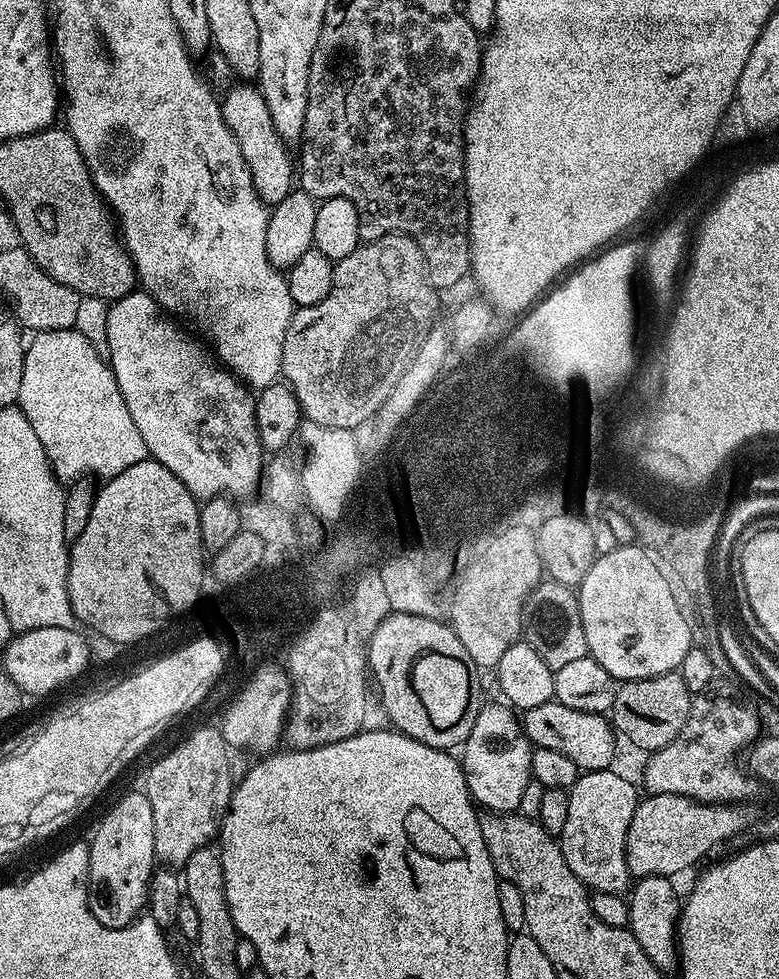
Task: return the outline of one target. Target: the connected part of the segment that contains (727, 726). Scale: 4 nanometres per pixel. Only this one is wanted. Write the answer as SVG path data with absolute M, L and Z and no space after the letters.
M700 694L695 697L690 706L690 718L686 718L686 726L682 726L682 730L678 734L678 738L674 738L674 742L670 742L670 746L659 748L656 752L651 753L647 757L648 760L644 764L644 788L645 793L657 796L658 794L678 794L685 796L691 800L702 800L705 804L719 804L721 802L748 802L748 799L756 792L757 781L743 767L736 765L736 752L743 753L749 746L755 744L762 736L762 718L748 704L743 704L740 700L735 700L732 696L708 696L712 694Z

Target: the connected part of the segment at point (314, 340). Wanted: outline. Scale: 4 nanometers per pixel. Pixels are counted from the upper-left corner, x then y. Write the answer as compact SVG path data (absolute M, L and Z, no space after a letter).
M389 234L361 243L359 248L354 249L346 258L335 261L334 264L334 282L330 286L330 294L322 298L309 308L296 308L292 313L292 321L286 330L286 342L282 342L282 366L280 367L283 379L286 381L293 394L298 398L300 410L305 421L317 424L318 426L327 426L327 424L350 425L356 424L356 421L364 420L368 413L372 412L376 405L384 400L388 394L388 389L396 383L397 377L404 372L405 365L409 361L414 361L415 354L422 346L426 334L437 323L438 313L436 307L440 300L437 289L432 287L428 281L428 267L422 258L422 250L418 250L418 242L414 242L408 236L399 234Z

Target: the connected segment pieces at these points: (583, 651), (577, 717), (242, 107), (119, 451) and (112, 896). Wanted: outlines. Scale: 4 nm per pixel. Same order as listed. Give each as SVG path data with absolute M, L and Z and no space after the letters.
M541 579L534 591L524 599L520 626L523 643L534 646L534 650L538 650L538 658L542 658L542 662L546 662L546 666L553 670L588 655L579 595L557 580Z
M553 698L542 706L527 709L523 713L522 723L525 734L535 747L558 750L558 754L566 754L570 762L574 762L585 772L597 772L613 767L612 759L616 756L618 736L607 715L570 710L570 706L562 706Z
M240 82L237 85L237 88L230 89L220 100L222 118L234 134L242 150L242 158L246 158L257 194L263 198L265 204L275 206L293 191L294 160L293 157L292 160L288 157L289 145L278 134L278 130L274 130L270 110L266 108L259 87L248 82Z
M76 327L68 329L46 329L37 331L32 336L33 340L27 341L24 350L24 365L22 366L22 386L18 406L22 414L26 414L26 422L34 426L34 434L38 434L38 442L42 442L42 450L46 450L46 458L52 463L54 474L61 482L75 482L85 479L93 472L100 478L111 478L122 474L122 470L130 470L130 466L138 466L138 462L149 459L146 442L142 442L142 434L138 434L138 426L134 426L134 418L130 418L130 410L126 410L126 398L122 398L122 390L118 390L118 382L114 378L109 361L98 356L98 351L90 344L89 339L83 336Z
M143 791L128 792L104 817L88 844L88 905L104 928L124 928L145 911L148 887L158 861L154 850L154 814Z

